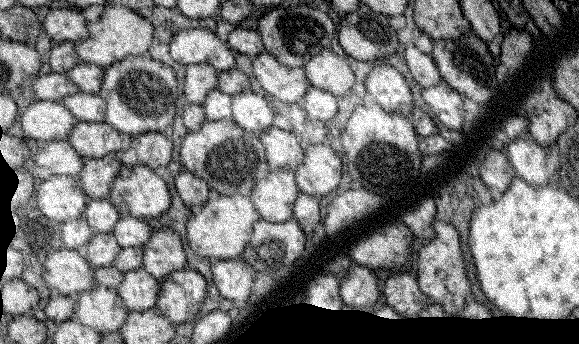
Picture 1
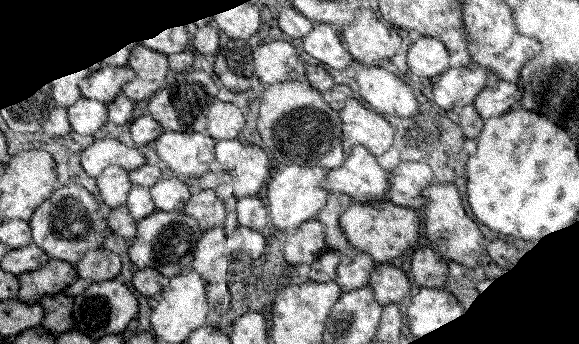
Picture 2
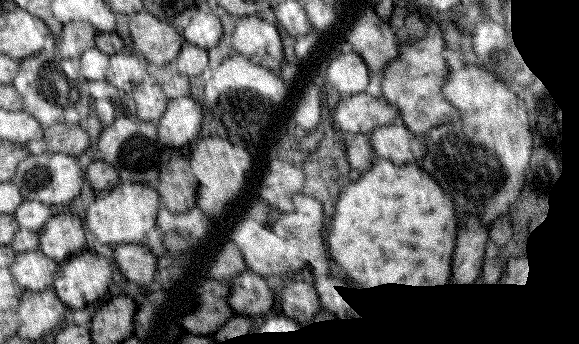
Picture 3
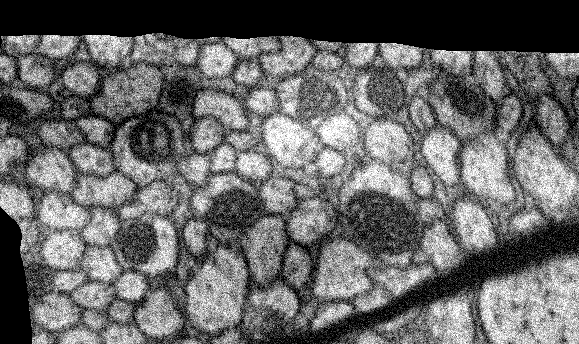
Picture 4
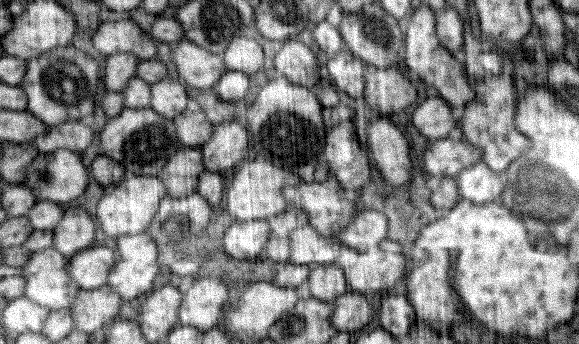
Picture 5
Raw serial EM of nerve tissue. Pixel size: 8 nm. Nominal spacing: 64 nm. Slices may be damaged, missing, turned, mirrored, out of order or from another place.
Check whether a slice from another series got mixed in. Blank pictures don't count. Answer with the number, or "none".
none

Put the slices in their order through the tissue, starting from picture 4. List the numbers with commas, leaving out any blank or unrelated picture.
4, 2, 3, 5, 1

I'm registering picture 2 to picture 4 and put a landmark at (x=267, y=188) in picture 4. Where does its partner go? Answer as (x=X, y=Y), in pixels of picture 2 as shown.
(x=191, y=210)

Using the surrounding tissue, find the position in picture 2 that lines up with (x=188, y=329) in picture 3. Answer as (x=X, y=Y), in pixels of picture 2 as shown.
(x=356, y=343)

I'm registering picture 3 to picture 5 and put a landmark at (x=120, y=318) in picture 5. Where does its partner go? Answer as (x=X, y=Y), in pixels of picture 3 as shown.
(x=72, y=325)

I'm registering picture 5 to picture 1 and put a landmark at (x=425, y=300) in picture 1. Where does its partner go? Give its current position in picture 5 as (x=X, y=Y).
(x=417, y=321)

